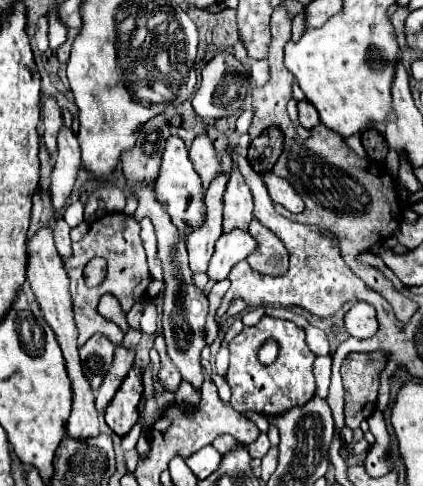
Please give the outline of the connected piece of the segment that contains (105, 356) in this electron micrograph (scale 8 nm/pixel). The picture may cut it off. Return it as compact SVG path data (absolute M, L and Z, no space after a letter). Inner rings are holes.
M93 335L79 349L83 373L93 389L97 389L101 385L103 377L107 375L111 361L113 361L113 351L115 351L115 345L109 339L105 339L103 335Z

